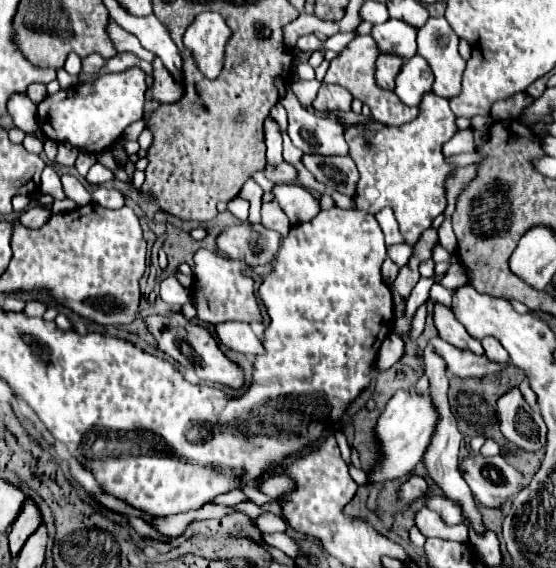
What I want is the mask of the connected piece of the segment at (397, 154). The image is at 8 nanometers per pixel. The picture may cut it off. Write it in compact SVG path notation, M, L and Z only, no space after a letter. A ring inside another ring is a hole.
M427 92L419 104L419 116L403 126L383 126L379 122L341 126L351 158L359 170L359 182L353 196L355 208L371 214L391 208L405 242L414 246L423 230L431 228L433 220L447 208L445 180L453 176L455 166L445 162L441 150L443 144L459 132L449 100L435 92Z

